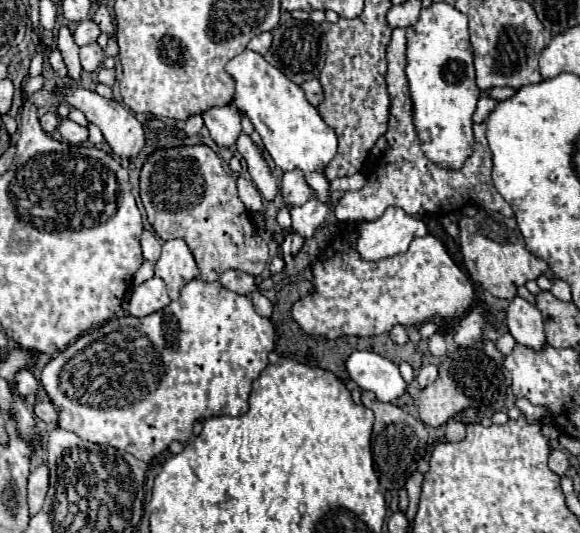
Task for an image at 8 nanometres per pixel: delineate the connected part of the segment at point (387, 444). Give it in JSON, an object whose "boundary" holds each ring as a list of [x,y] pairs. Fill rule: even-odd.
{"boundary":[[[363,391],[361,401],[367,409],[375,413],[371,449],[374,469],[383,489],[401,489],[407,477],[417,469],[417,459],[425,453],[427,447],[427,427],[421,419],[415,419],[401,407],[393,403],[381,403],[371,391]]]}

